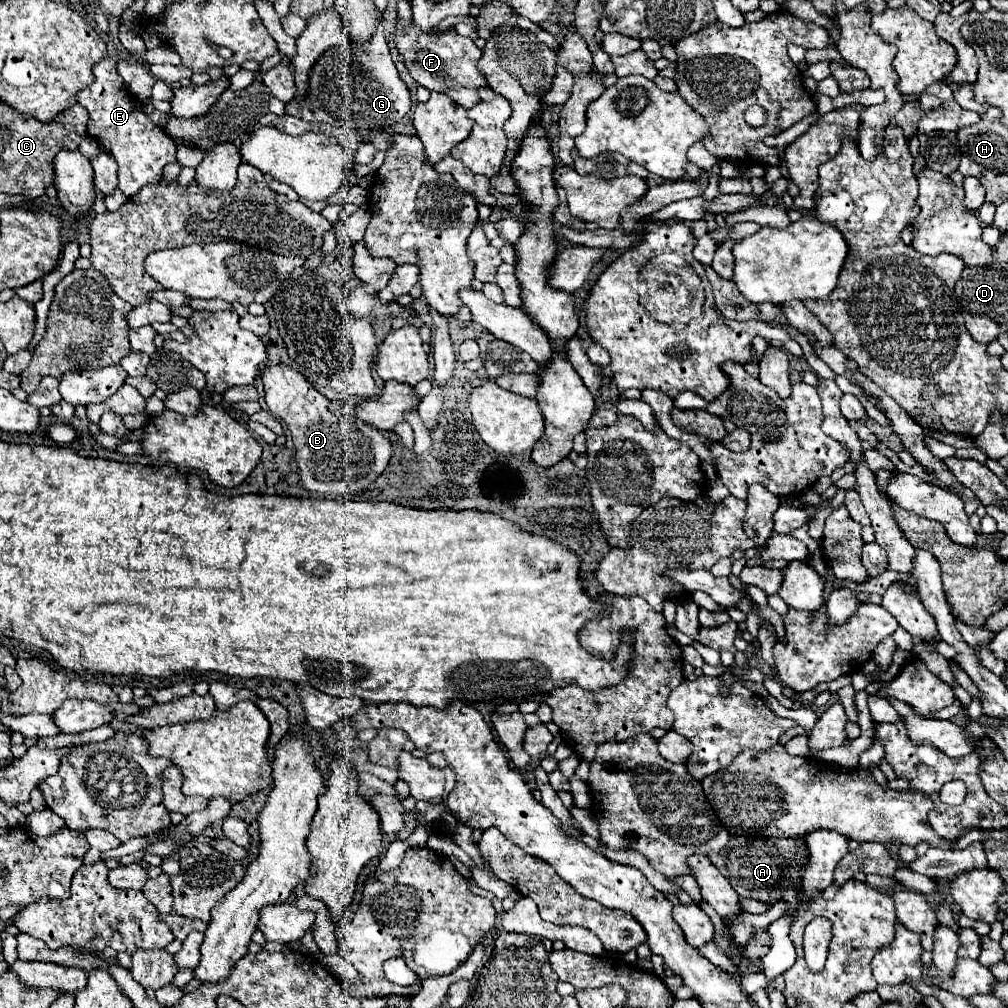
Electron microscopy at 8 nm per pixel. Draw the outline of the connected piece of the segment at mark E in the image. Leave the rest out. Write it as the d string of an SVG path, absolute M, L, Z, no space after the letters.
M103 57L93 67L93 75L95 75L93 85L77 93L77 103L85 107L89 113L87 135L99 141L115 157L119 165L119 171L117 171L119 189L127 197L131 197L143 185L157 181L167 163L177 161L175 157L177 149L175 149L173 139L165 133L165 129L155 125L149 119L149 115L143 111L141 101L129 95L129 91L123 85L121 75L117 73L117 61L113 57Z

